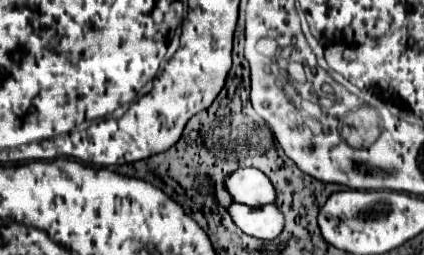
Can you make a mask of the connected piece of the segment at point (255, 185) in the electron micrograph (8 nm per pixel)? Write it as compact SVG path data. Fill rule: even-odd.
M243 167L225 177L225 189L231 193L235 203L245 203L249 207L261 207L275 201L275 189L269 179L251 167Z

